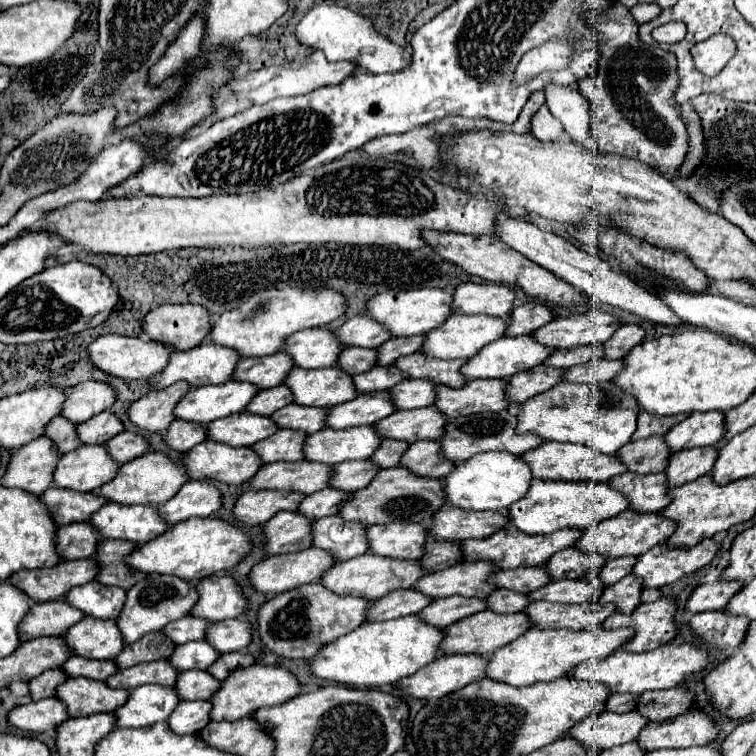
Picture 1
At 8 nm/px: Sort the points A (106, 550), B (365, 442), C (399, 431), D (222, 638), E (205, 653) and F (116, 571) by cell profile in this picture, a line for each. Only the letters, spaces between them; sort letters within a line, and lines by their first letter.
A F
B
C
D
E

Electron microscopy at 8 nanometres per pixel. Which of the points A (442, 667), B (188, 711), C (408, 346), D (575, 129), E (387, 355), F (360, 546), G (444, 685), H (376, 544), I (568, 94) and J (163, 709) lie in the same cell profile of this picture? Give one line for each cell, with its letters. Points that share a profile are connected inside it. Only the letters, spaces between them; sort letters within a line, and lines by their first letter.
A G
B
C E
D I
F
H
J

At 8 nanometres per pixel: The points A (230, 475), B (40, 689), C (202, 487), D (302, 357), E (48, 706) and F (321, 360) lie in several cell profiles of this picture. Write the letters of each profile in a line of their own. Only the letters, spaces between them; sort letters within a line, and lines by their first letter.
A
B
C
D F
E

